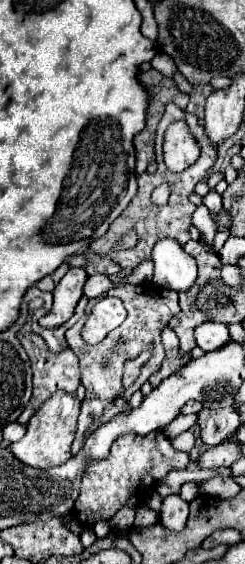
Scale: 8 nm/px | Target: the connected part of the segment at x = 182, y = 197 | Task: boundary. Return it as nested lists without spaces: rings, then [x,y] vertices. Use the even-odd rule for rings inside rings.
[[[169,103],[166,106],[166,112],[164,112],[160,124],[158,124],[158,130],[156,130],[156,160],[158,160],[158,170],[154,174],[140,174],[138,176],[138,194],[132,198],[132,202],[126,206],[126,210],[110,224],[108,232],[102,238],[98,238],[98,240],[94,240],[90,244],[90,248],[94,248],[94,252],[106,252],[108,256],[114,256],[114,260],[118,260],[118,264],[122,264],[124,268],[136,268],[142,260],[148,260],[152,244],[158,242],[162,236],[170,236],[170,238],[178,240],[180,246],[184,246],[190,240],[190,234],[188,234],[188,228],[192,226],[192,218],[190,216],[196,210],[196,206],[188,200],[188,196],[194,192],[194,184],[200,182],[208,174],[208,170],[214,166],[214,162],[216,162],[216,148],[208,140],[204,128],[198,124],[196,114],[188,114],[188,112],[180,110],[174,103]],[[180,118],[186,120],[190,130],[194,132],[194,136],[196,136],[196,140],[200,144],[200,158],[190,168],[186,168],[184,172],[170,172],[166,166],[162,166],[162,148],[160,146],[162,146],[162,136],[164,136],[164,130],[168,128],[168,124],[172,124],[174,120],[180,120]],[[160,184],[168,184],[170,186],[170,198],[168,198],[166,206],[156,206],[150,200],[152,190],[156,186],[160,186]],[[128,230],[136,230],[138,232],[138,238],[140,238],[138,246],[128,250],[128,252],[114,252],[112,250],[114,242]]]

